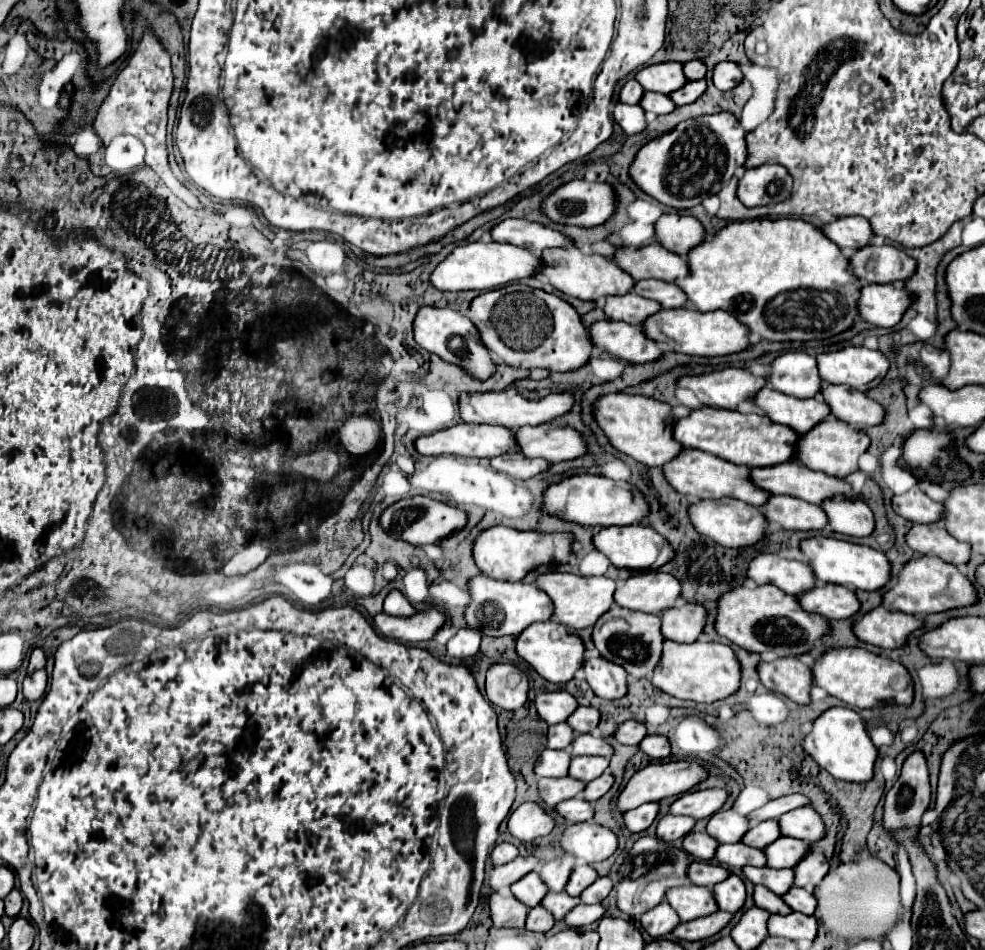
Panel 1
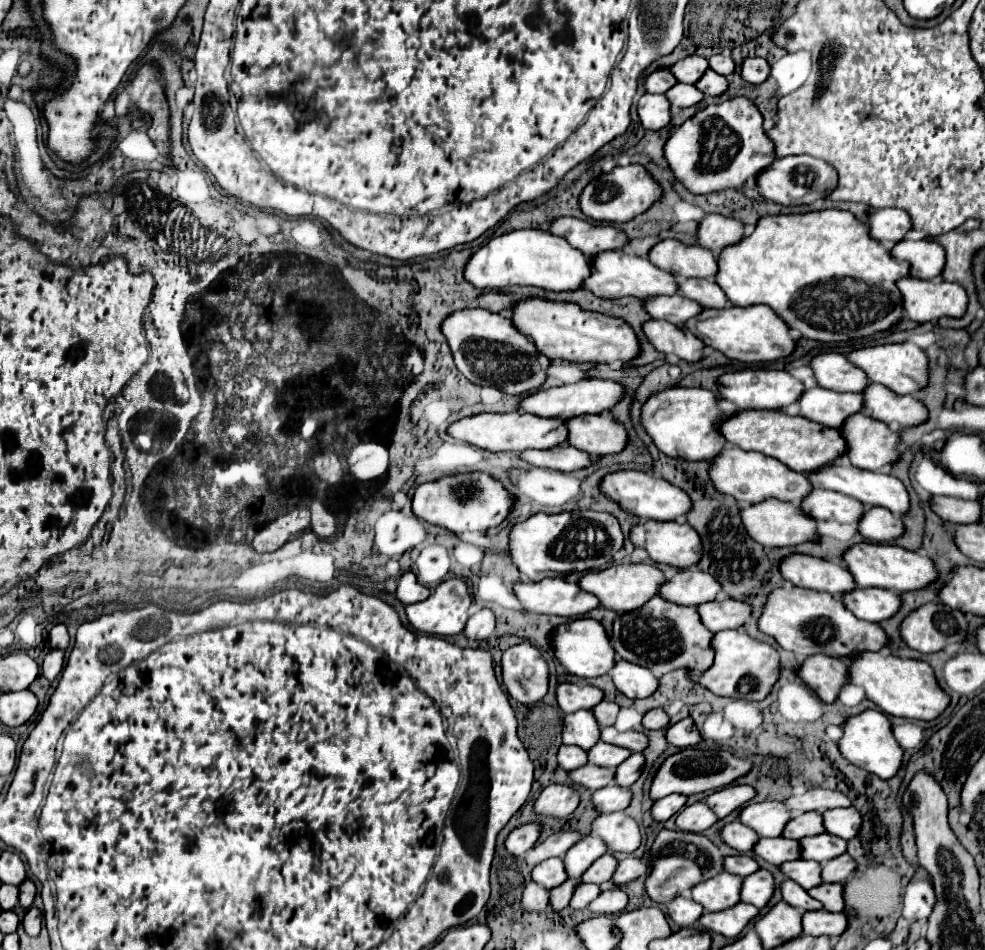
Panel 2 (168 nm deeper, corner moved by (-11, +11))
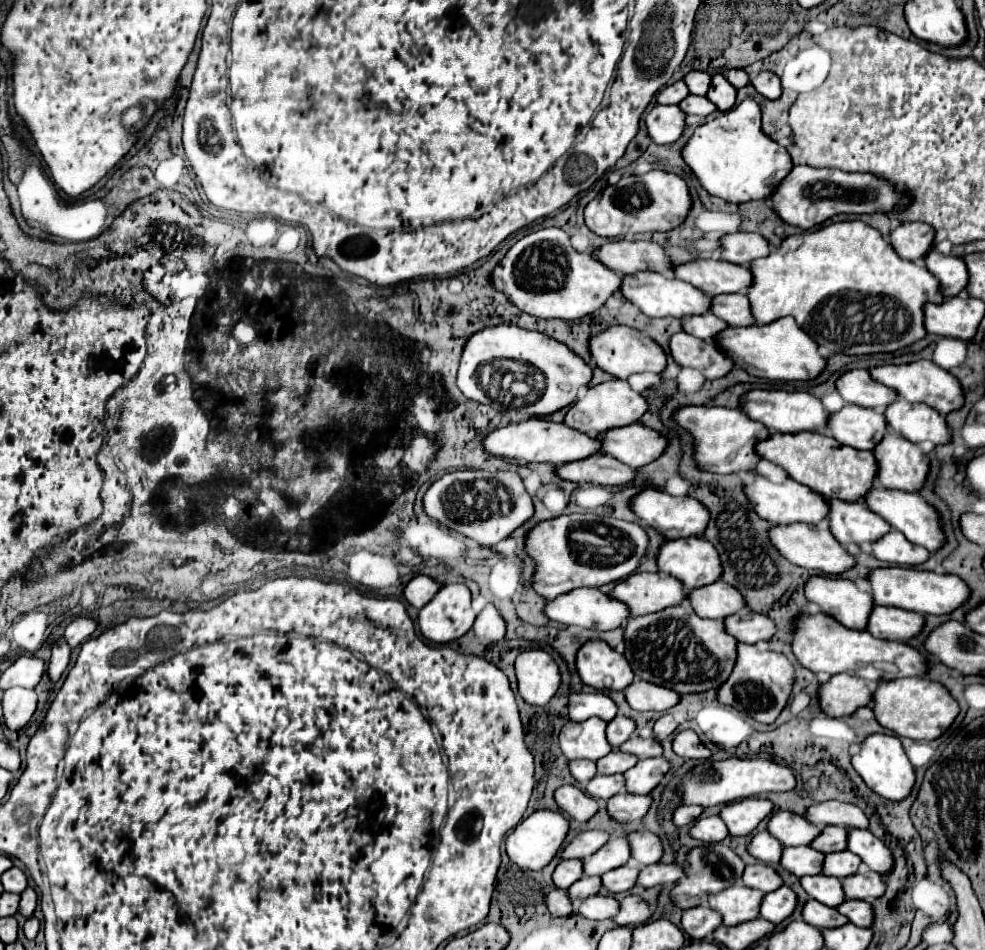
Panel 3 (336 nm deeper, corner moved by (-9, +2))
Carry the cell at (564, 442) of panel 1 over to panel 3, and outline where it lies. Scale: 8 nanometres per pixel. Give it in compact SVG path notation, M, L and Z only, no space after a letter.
M640 423L608 429L606 433L596 435L602 441L604 451L596 453L596 457L610 455L632 469L640 469L662 455L666 447L666 439L660 437L654 429L648 429Z

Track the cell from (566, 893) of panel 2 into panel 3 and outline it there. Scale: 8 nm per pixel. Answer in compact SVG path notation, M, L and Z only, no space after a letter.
M582 877L580 881L576 881L574 885L570 885L570 889L566 889L566 895L570 895L572 903L582 901L590 895L600 893L602 885L600 885L600 877Z

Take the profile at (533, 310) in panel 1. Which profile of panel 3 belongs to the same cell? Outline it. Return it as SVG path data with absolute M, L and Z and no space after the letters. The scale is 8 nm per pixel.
M614 325L614 327L608 327L602 333L590 337L588 347L590 347L590 355L596 361L596 365L602 371L612 373L618 379L626 379L628 375L642 373L642 371L660 373L666 367L666 355L660 349L660 345L656 345L648 335L640 333L638 329L632 329L626 325Z

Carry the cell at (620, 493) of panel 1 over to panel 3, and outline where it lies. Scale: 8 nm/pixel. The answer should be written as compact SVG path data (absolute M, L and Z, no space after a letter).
M642 489L638 495L630 499L630 509L636 513L646 525L654 527L660 535L666 539L678 539L678 537L690 537L690 535L702 535L708 523L708 511L704 505L700 505L692 497L672 497L660 489Z

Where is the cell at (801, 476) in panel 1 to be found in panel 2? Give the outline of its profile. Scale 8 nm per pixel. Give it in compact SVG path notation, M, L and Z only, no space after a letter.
M840 462L834 464L832 468L824 468L824 472L816 472L816 476L808 476L814 486L824 486L828 490L836 490L842 494L848 494L856 500L860 500L864 506L882 506L888 508L894 516L906 516L910 512L910 496L904 488L904 484L894 478L892 474L886 472L868 472L868 470L860 470L848 462Z

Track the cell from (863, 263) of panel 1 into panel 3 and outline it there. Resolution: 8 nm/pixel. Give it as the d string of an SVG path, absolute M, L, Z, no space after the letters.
M932 249L922 261L926 269L938 277L942 297L954 297L966 287L966 265L960 257L946 257Z

